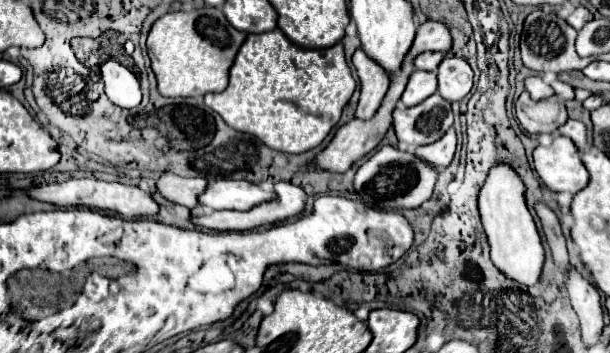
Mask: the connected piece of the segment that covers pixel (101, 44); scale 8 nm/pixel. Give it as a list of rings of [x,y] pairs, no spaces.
[[[110,30],[110,32],[104,32],[102,36],[98,38],[74,38],[72,40],[72,50],[76,54],[76,58],[86,66],[90,68],[90,74],[92,76],[98,76],[98,68],[102,62],[110,60],[110,58],[116,58],[116,60],[128,60],[130,56],[126,56],[124,52],[124,36]]]

